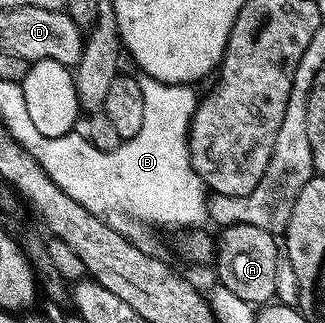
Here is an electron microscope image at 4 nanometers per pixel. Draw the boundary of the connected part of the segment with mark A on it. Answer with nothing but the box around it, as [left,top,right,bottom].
[214,223,281,306]

